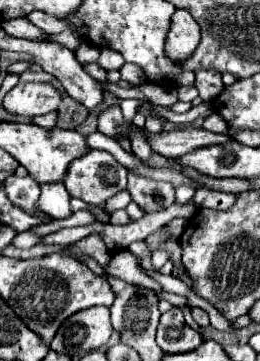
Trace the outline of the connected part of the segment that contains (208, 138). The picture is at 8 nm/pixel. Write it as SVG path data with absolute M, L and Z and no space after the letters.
M193 127L159 133L159 135L147 135L147 139L153 151L167 157L181 157L199 147L211 147L211 145L223 145L223 143L235 141L227 133L211 133L205 129L193 129Z

